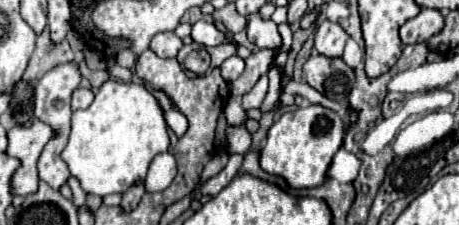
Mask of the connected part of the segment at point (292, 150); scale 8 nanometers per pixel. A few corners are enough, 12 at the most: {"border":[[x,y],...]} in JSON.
{"border":[[323,106],[281,114],[259,152],[291,188],[325,182],[343,118]]}

